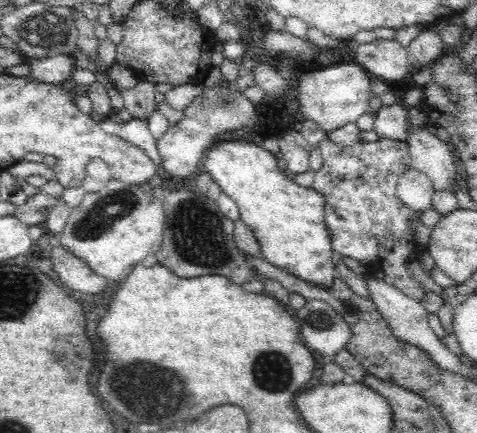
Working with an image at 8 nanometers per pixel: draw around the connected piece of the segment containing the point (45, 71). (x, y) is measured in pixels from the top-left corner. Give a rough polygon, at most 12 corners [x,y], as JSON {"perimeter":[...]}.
{"perimeter":[[70,55],[24,57],[29,76],[63,83],[76,69]]}

